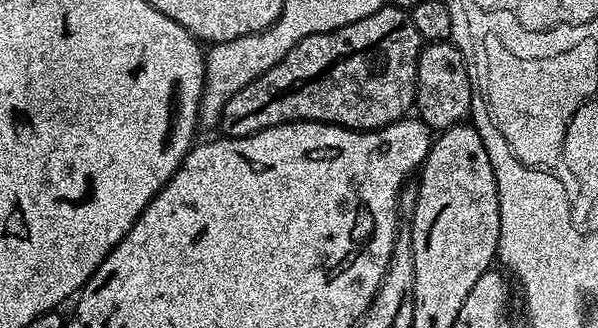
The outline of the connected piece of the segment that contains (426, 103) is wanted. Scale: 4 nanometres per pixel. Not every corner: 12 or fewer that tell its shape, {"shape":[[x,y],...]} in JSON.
{"shape":[[454,41],[419,51],[414,109],[432,131],[471,110],[471,73]]}

